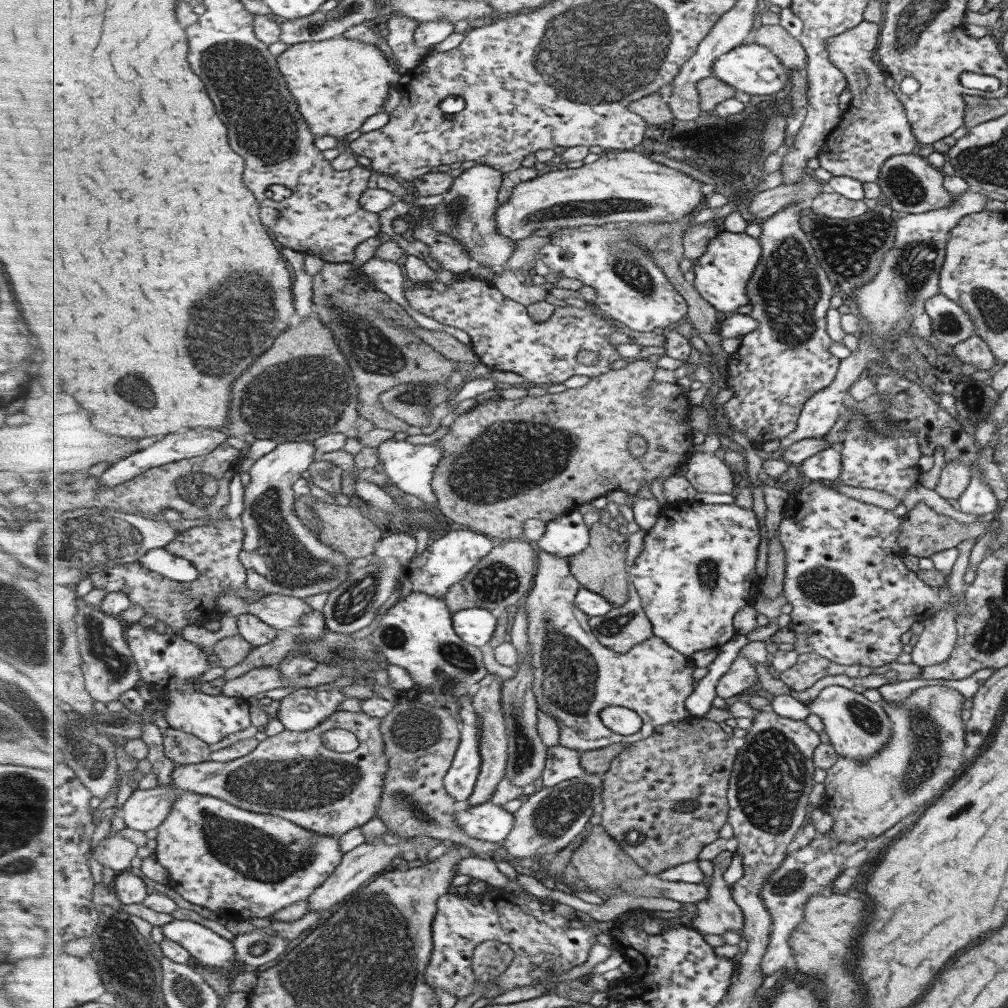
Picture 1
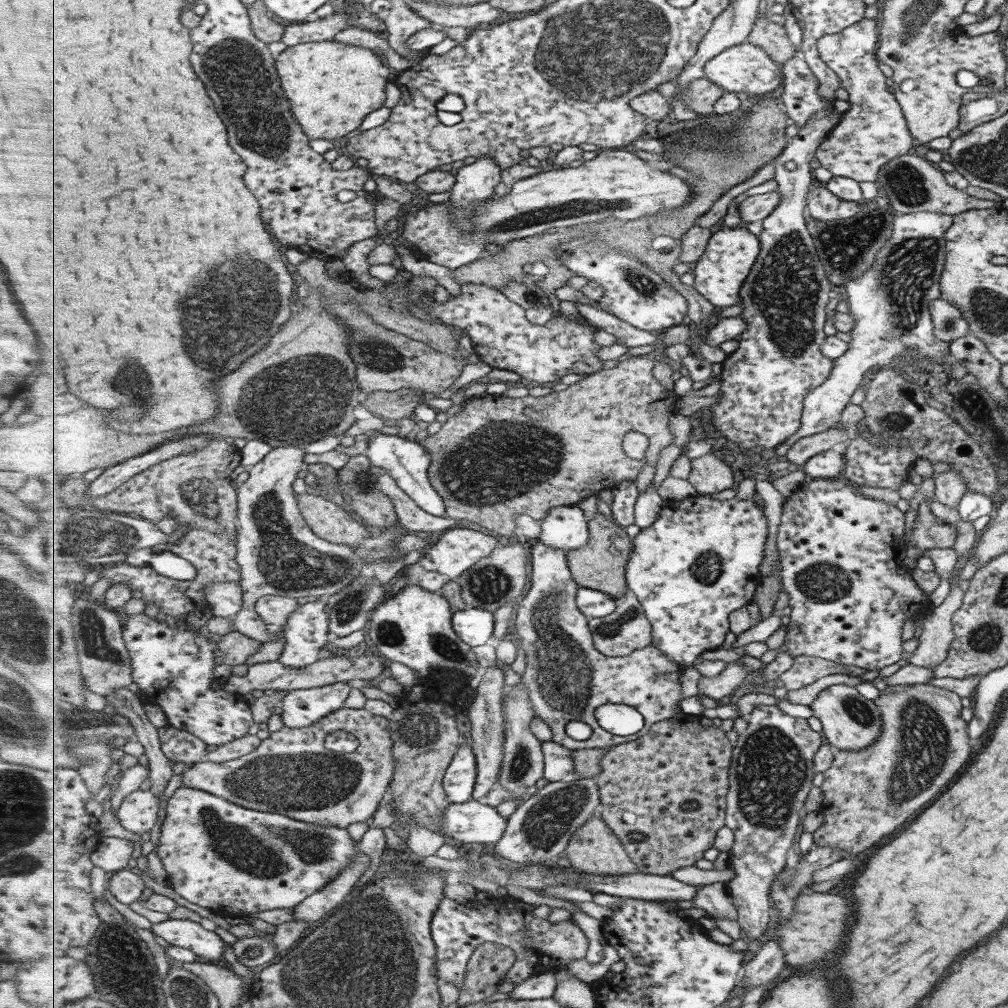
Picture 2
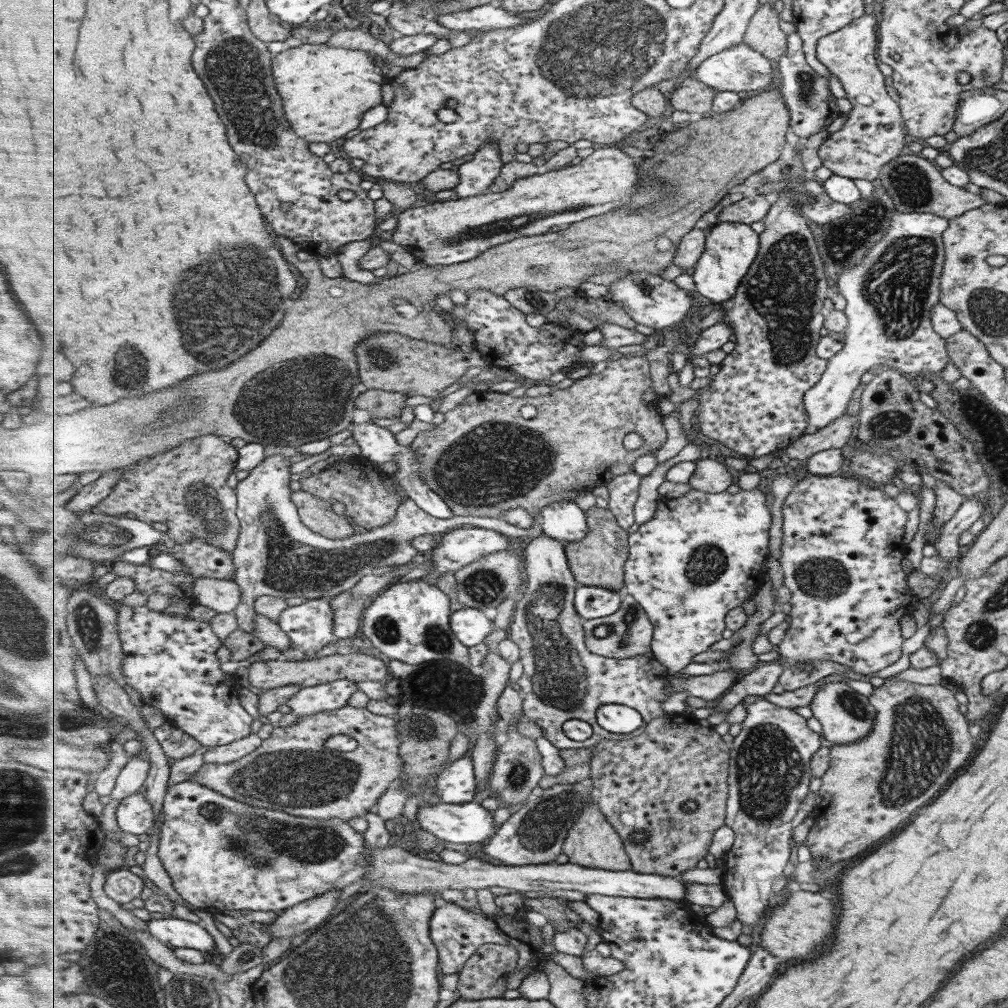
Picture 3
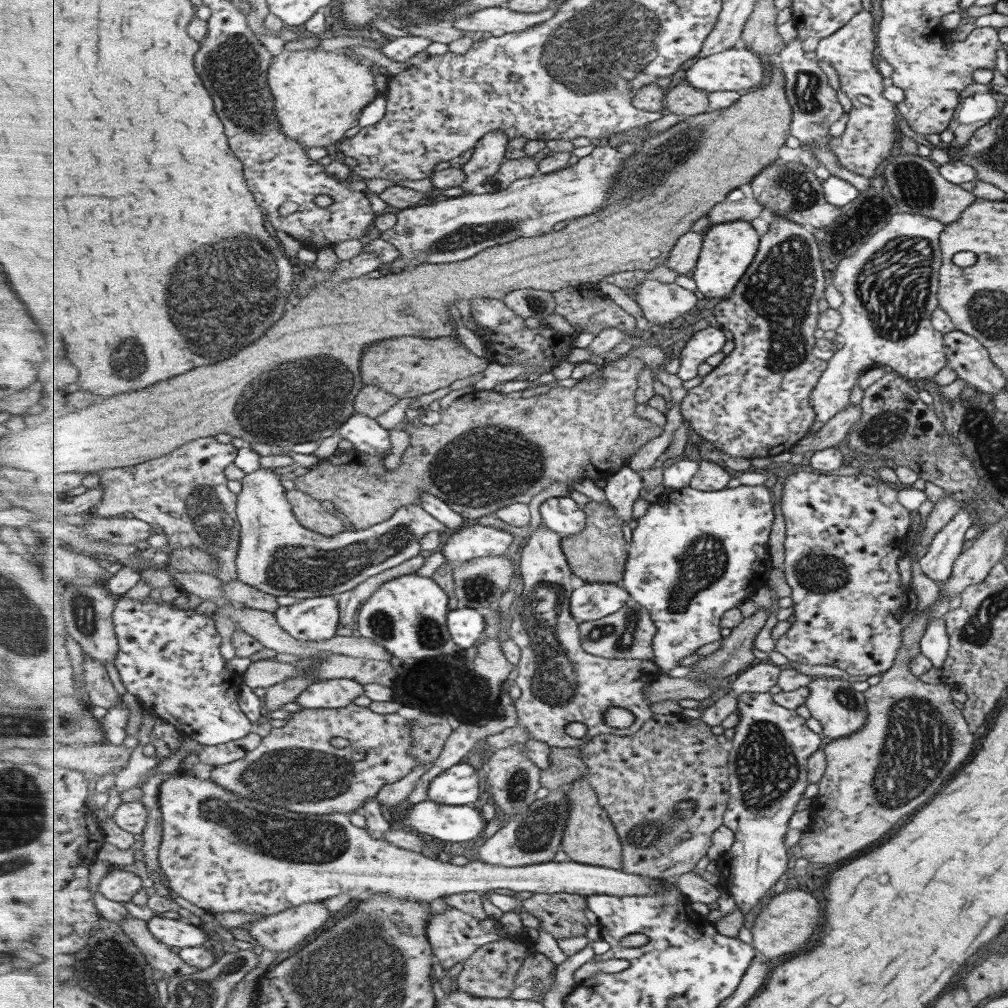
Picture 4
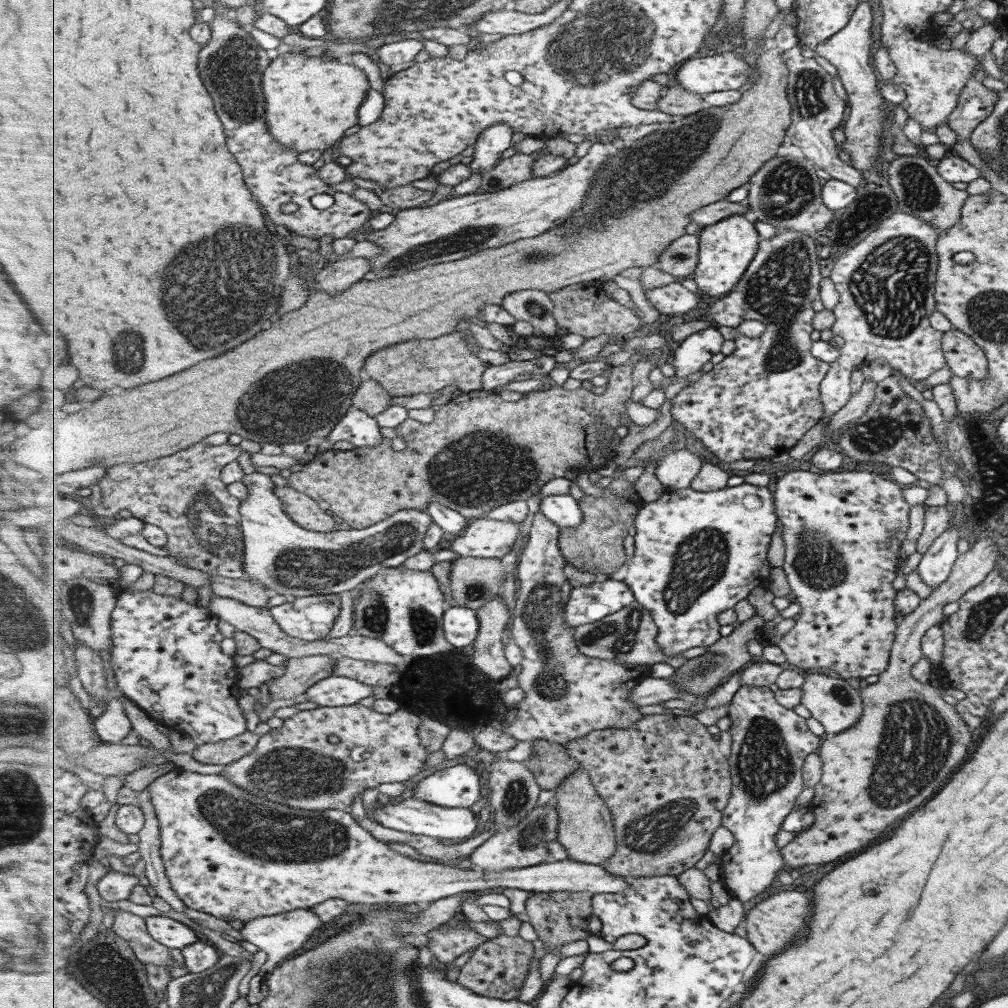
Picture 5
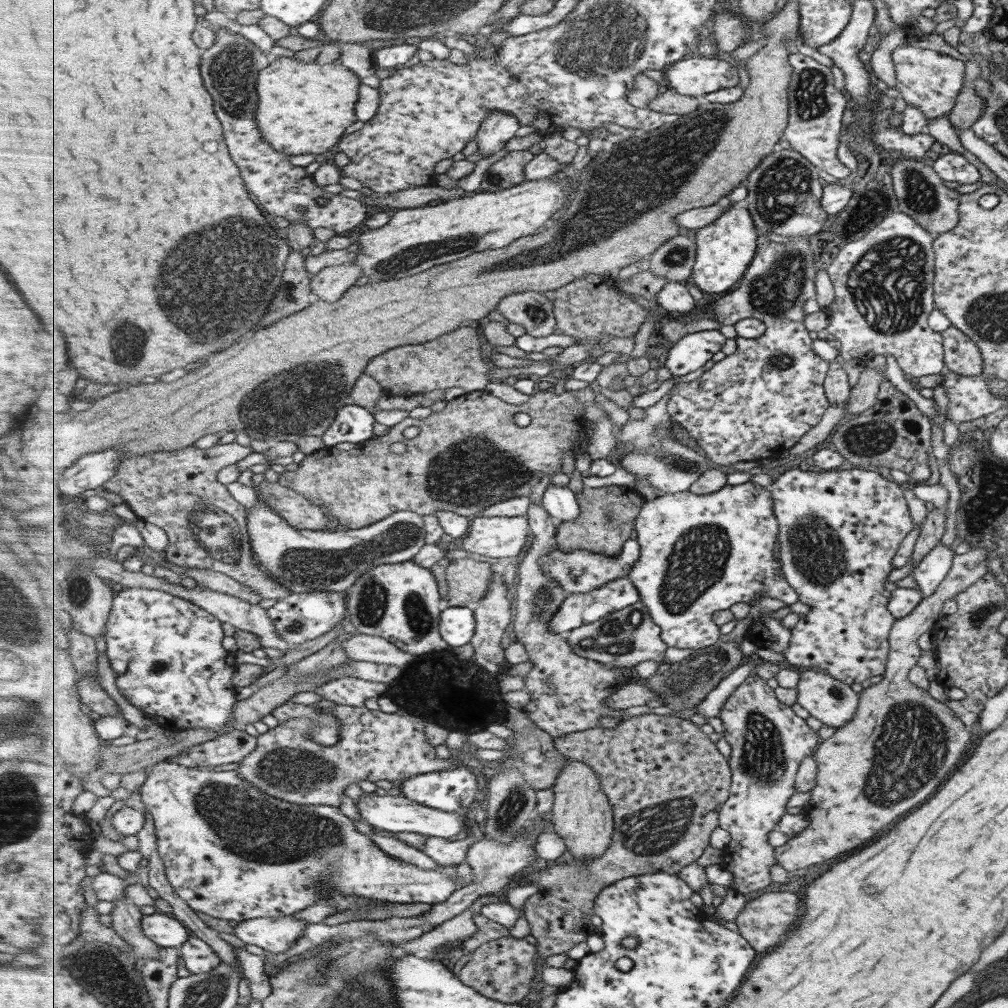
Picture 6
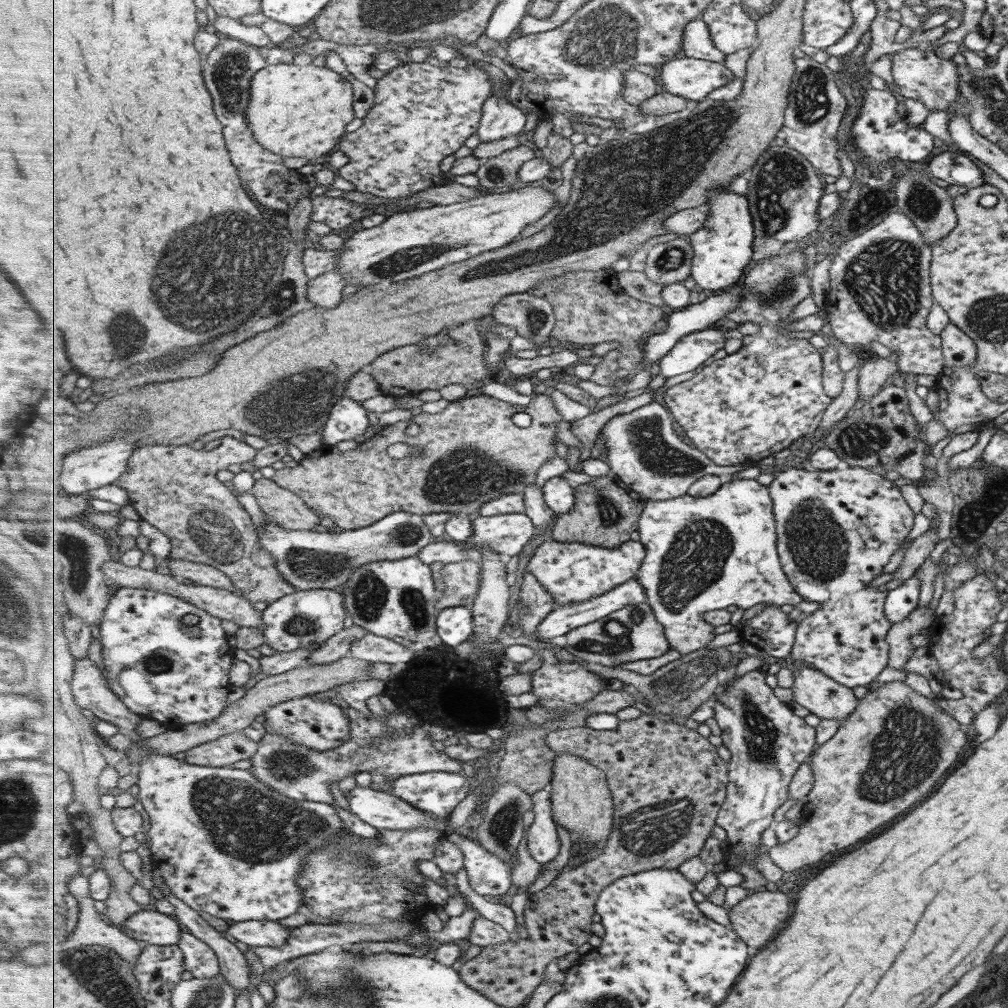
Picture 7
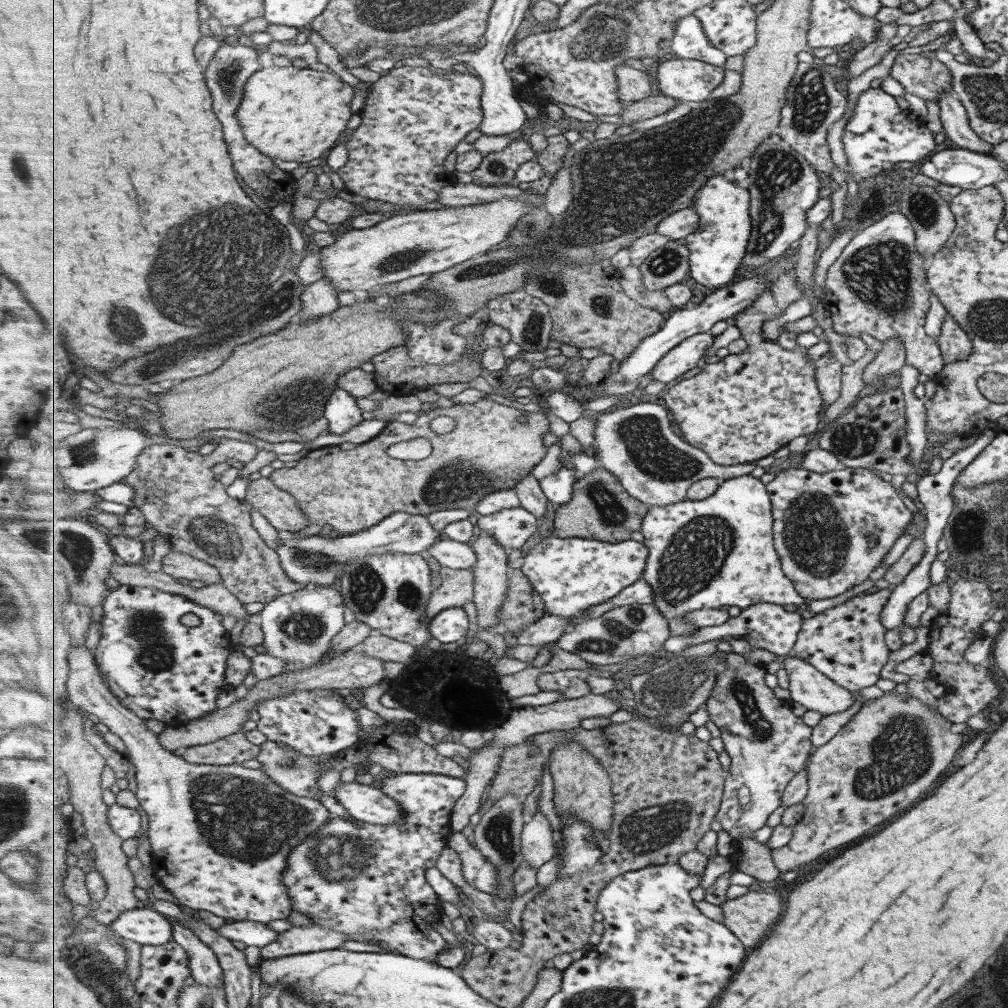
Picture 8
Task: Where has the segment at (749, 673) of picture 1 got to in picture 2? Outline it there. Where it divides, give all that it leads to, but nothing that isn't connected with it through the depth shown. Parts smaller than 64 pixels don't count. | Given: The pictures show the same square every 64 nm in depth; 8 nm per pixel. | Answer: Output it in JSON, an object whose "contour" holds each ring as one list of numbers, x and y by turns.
{"contour":[[739,661,732,662,717,676,711,678,701,676,697,684,698,693,702,692,702,694,716,700,731,696,740,686,745,684,750,671,748,666,739,663]]}

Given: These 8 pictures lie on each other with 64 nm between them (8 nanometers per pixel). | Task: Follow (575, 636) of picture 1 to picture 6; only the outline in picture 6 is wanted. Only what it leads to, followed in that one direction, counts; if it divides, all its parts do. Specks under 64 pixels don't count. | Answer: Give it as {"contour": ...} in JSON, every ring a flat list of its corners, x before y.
{"contour":[[542,502,531,503,527,517,530,519,533,541,524,559,517,566,516,574,520,582,516,592,516,616,513,623,517,639,529,651,528,661,534,664,525,676,526,689,530,692,532,701,523,711,553,739,597,728,599,718,605,715,614,716,622,723,629,717,623,715,623,710,608,706,606,698,617,693,627,683,633,682,624,676,623,667,610,666,575,654,567,639,550,630,550,622,557,616,568,596,566,590,556,580,551,580,542,568,543,558,558,549,559,522]]}

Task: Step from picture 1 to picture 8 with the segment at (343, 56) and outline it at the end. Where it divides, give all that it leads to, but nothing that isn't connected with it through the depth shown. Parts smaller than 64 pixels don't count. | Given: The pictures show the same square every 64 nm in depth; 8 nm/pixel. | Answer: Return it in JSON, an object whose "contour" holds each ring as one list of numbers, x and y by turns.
{"contour":[[270,66,258,70,246,84,246,96,239,107,247,138,271,158,287,162,311,162,324,157,348,131,353,116,353,86,336,74,307,67]]}

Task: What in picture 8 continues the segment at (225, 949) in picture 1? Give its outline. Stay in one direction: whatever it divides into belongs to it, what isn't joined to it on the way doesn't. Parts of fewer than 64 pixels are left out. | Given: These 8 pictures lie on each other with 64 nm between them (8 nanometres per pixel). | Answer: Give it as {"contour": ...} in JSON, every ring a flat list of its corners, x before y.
{"contour":[[142,906,122,912,112,922,111,929,121,937,142,945,166,945,174,940,174,927,171,918,155,909]]}

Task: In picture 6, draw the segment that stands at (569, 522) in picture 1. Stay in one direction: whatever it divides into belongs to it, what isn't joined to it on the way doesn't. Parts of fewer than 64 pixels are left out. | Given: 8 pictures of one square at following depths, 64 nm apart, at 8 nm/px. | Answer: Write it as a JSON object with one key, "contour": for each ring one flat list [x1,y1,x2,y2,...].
{"contour":[[550,484,542,496,544,507,558,522,574,521,582,513,576,493]]}

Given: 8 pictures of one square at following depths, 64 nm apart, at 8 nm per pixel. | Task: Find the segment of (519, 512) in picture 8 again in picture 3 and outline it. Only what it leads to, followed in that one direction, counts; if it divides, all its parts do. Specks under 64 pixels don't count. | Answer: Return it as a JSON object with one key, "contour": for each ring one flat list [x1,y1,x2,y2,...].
{"contour":[[473,526,459,527,440,539,437,549,426,560,434,562,433,569,419,579,435,586,441,574,449,570,456,574,465,565,474,564,481,557,505,551,510,547,511,541,511,538,495,530]]}

